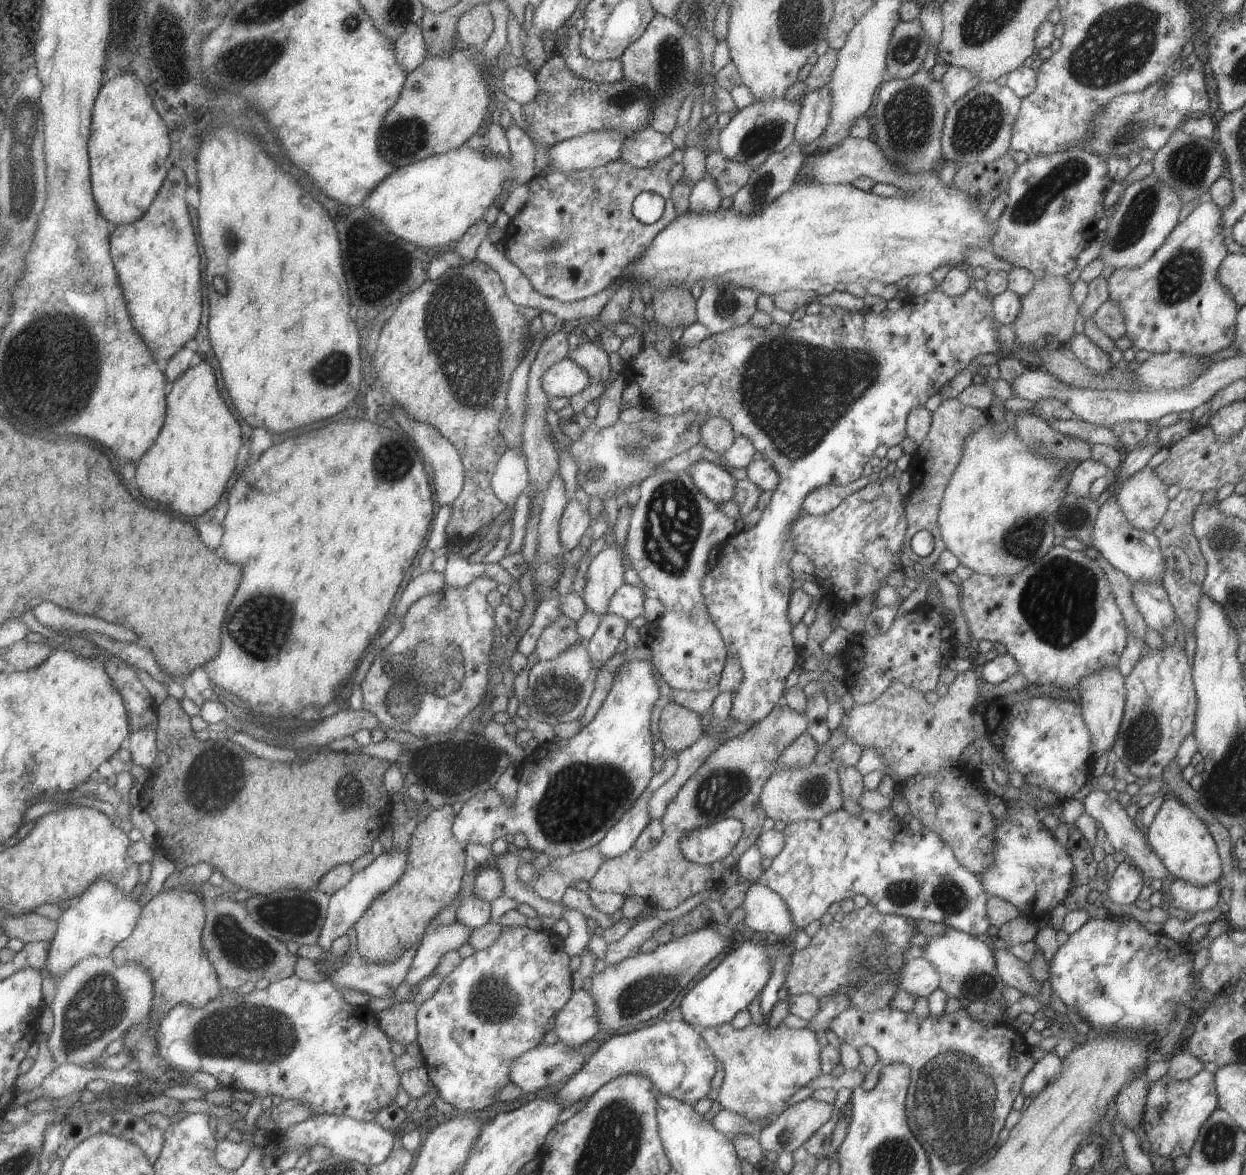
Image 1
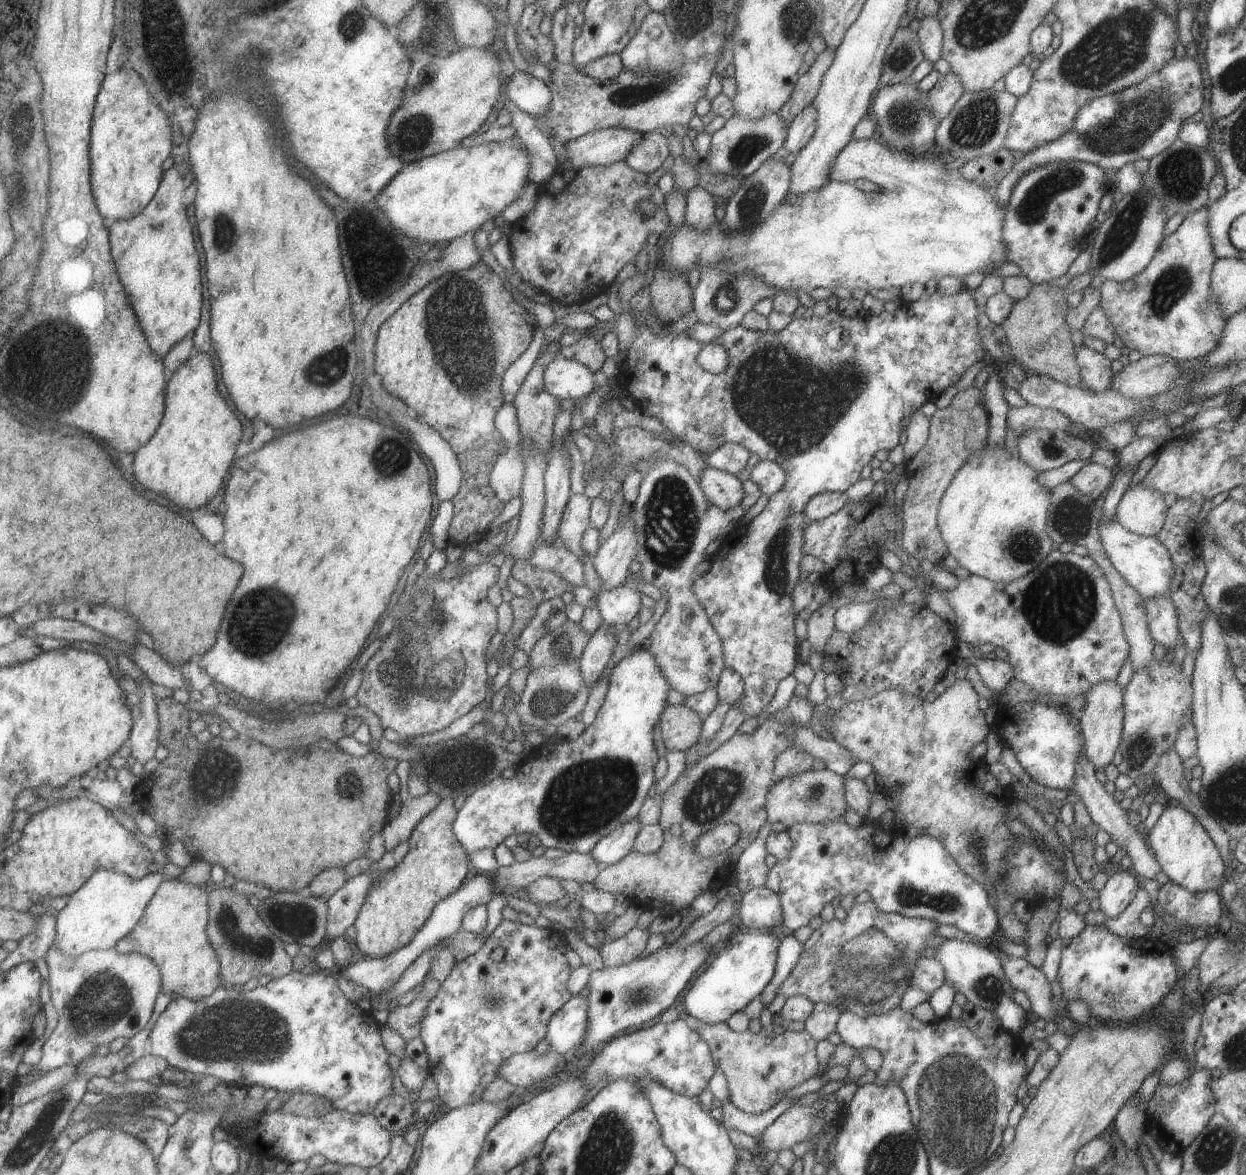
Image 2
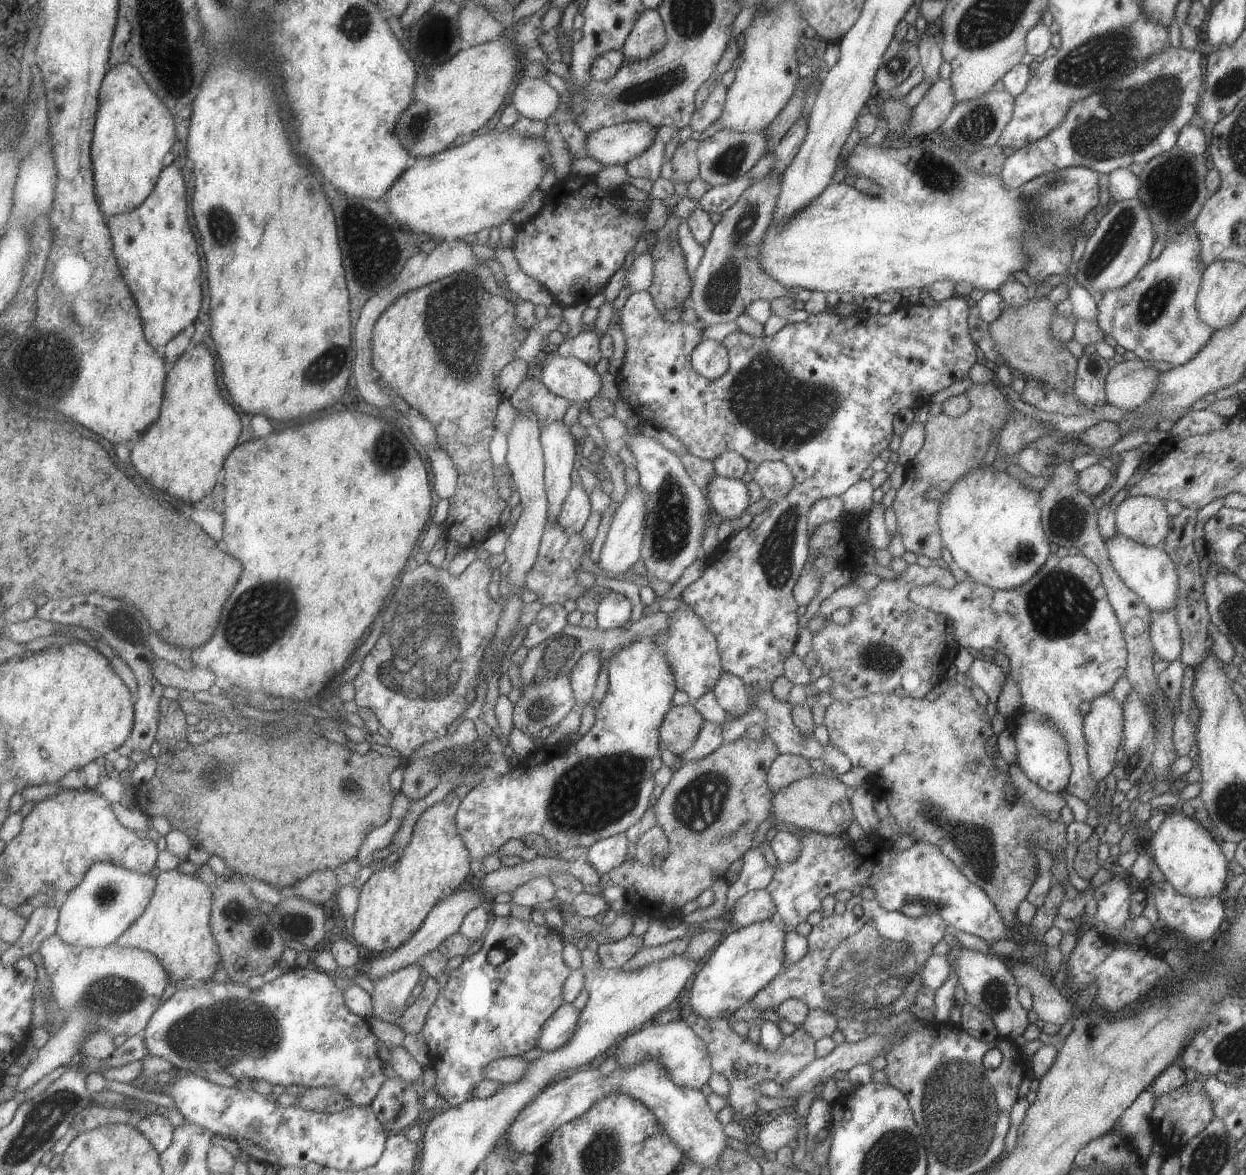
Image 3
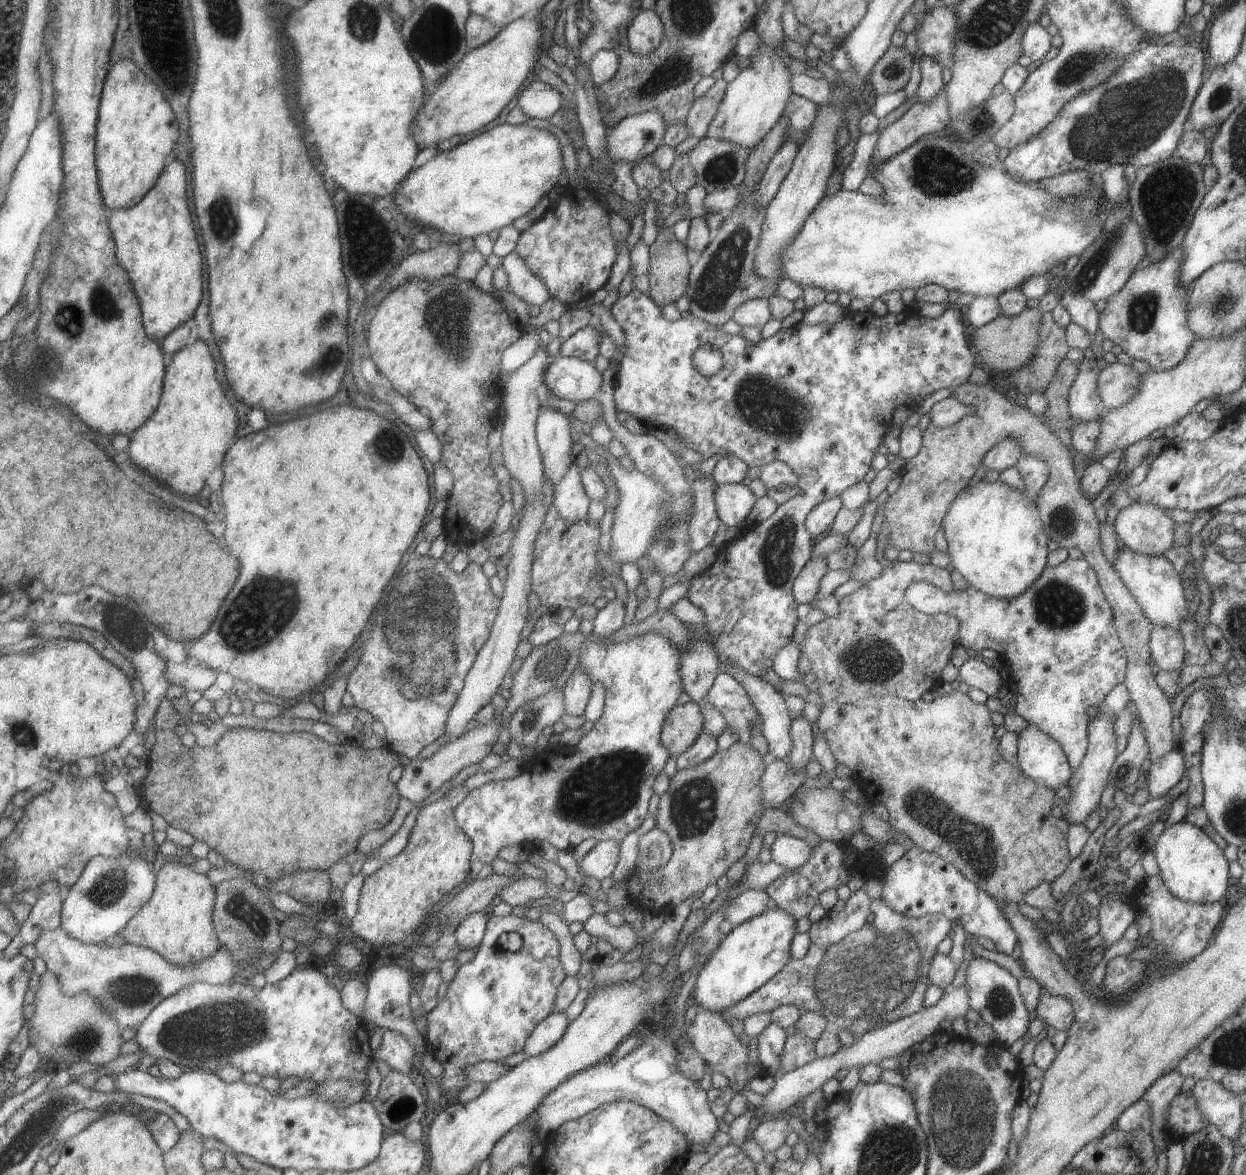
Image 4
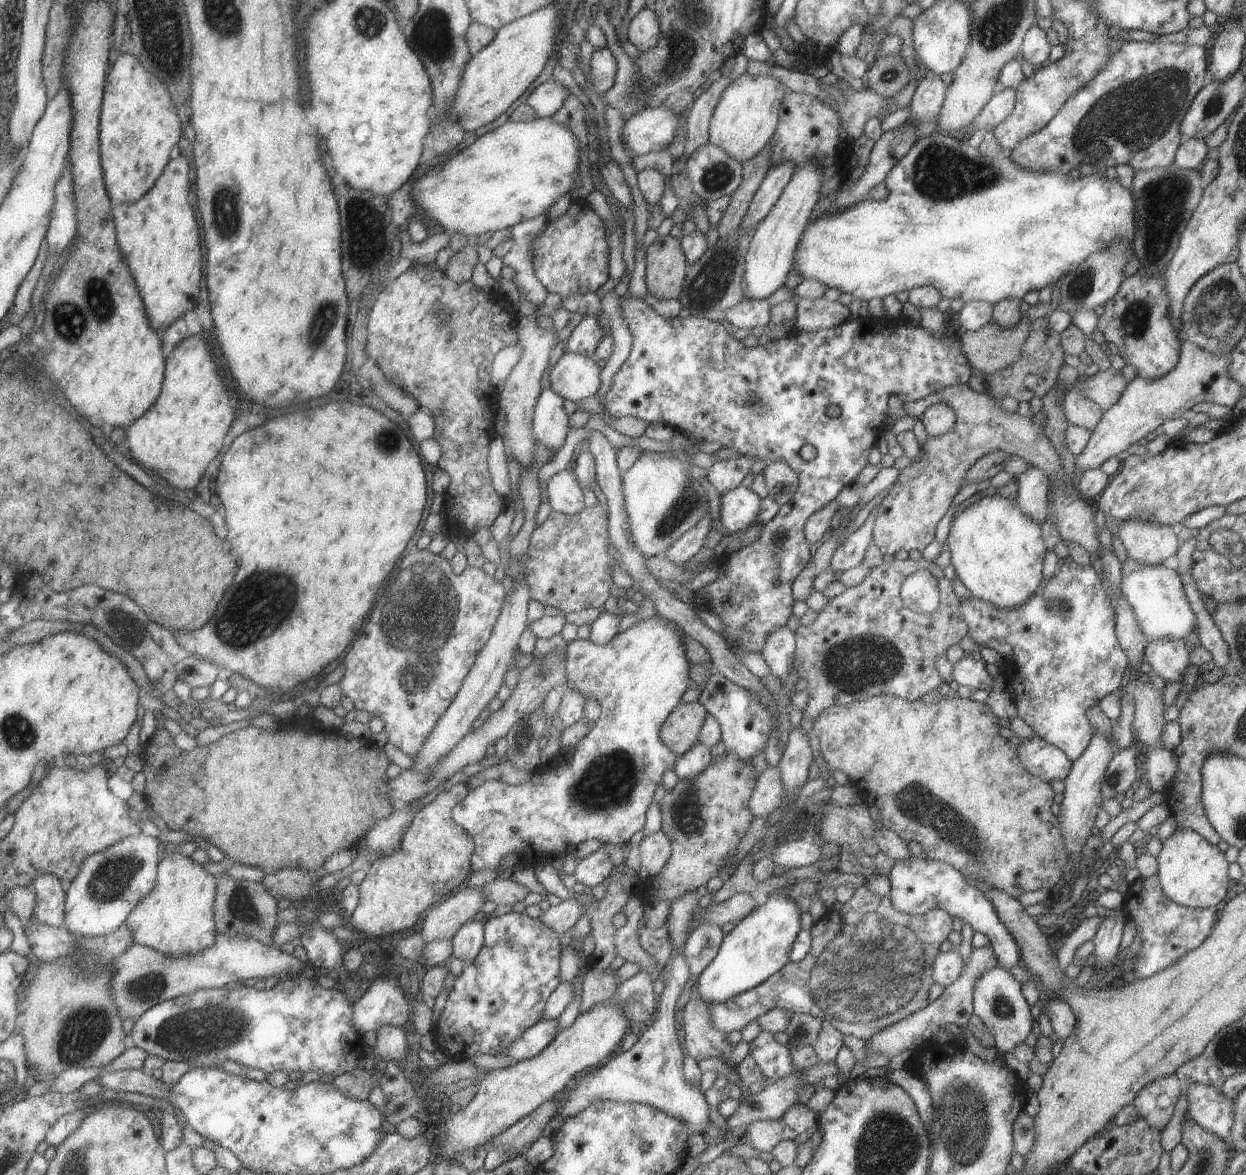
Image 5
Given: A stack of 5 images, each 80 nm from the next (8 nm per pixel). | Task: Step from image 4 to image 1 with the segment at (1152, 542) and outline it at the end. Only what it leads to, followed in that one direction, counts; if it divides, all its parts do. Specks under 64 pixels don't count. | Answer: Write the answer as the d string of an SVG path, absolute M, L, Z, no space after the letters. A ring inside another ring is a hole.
M1145 465L1124 478L1116 494L1117 504L1129 524L1151 531L1167 510L1167 489L1155 471Z

